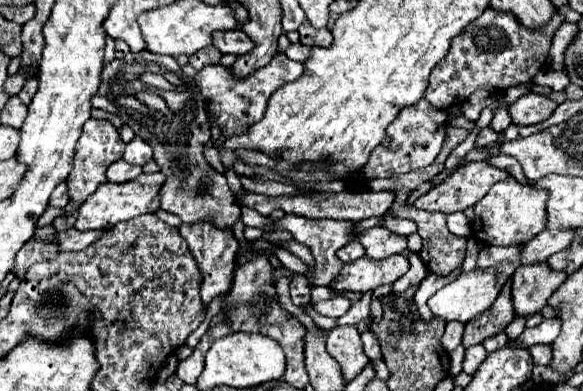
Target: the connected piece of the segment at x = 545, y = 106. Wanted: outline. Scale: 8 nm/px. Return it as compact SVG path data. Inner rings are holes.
M523 94L509 106L509 116L517 126L531 126L545 122L557 104L541 94Z

